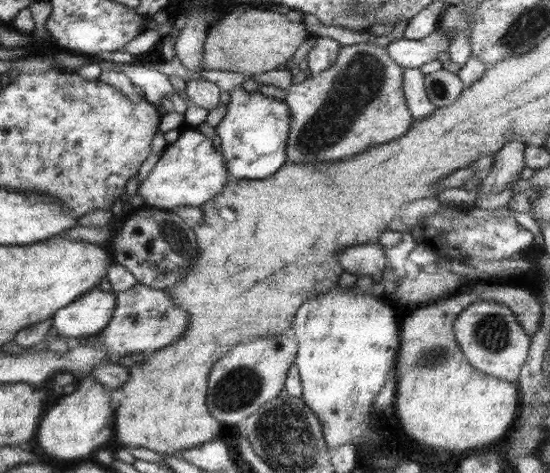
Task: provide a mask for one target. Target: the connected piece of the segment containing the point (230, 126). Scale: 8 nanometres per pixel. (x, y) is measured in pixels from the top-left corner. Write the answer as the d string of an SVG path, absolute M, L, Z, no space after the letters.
M239 85L229 92L227 112L215 127L229 181L263 180L272 177L287 162L287 139L291 115L284 101L266 97L259 91L248 92Z

